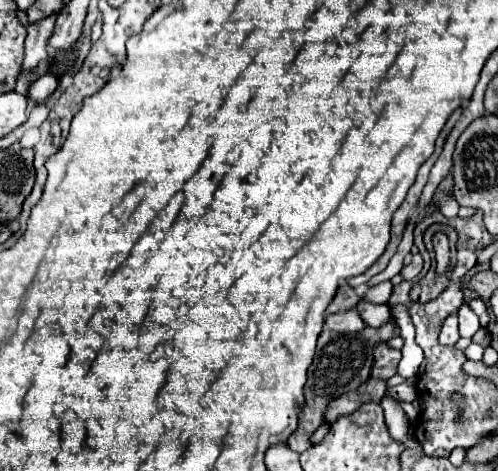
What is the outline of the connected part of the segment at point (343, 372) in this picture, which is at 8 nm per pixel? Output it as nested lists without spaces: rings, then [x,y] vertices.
[[[394,320],[386,322],[380,328],[366,326],[366,330],[360,330],[354,334],[340,334],[328,328],[322,330],[318,338],[318,348],[316,348],[316,360],[308,370],[308,382],[304,386],[304,408],[298,416],[298,428],[286,442],[290,450],[304,452],[310,446],[310,436],[322,424],[322,416],[328,400],[344,394],[350,388],[360,388],[370,378],[370,368],[374,362],[374,356],[372,356],[374,346],[378,342],[388,342],[394,336],[400,336],[400,328],[396,326]]]

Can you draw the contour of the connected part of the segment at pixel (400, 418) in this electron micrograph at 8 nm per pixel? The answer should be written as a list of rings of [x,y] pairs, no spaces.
[[[386,392],[384,398],[382,398],[382,402],[380,402],[380,406],[384,408],[384,418],[386,418],[386,426],[388,426],[390,436],[392,436],[394,440],[402,442],[402,444],[408,446],[408,448],[410,448],[410,446],[418,446],[416,440],[408,438],[408,426],[410,426],[410,422],[408,422],[406,412],[402,410],[400,402],[398,402],[396,398],[392,398],[390,392]]]

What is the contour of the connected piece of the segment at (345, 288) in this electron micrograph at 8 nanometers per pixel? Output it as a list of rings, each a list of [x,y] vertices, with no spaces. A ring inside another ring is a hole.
[[[340,280],[340,286],[338,286],[338,292],[334,296],[334,300],[330,302],[330,306],[326,308],[326,314],[334,314],[334,312],[342,312],[342,310],[350,310],[350,308],[356,308],[358,304],[358,296],[356,292],[348,286],[346,280]]]

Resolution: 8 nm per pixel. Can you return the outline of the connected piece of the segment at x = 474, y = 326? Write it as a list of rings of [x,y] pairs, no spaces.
[[[464,302],[458,310],[458,318],[460,318],[460,336],[464,338],[472,338],[478,330],[480,330],[480,322],[478,316],[470,310],[470,306]]]

